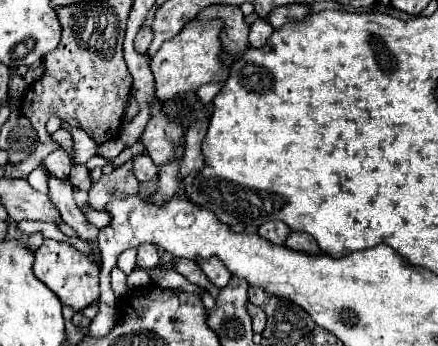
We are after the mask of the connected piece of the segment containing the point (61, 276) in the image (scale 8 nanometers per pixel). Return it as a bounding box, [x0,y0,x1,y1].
[33,240,99,310]

